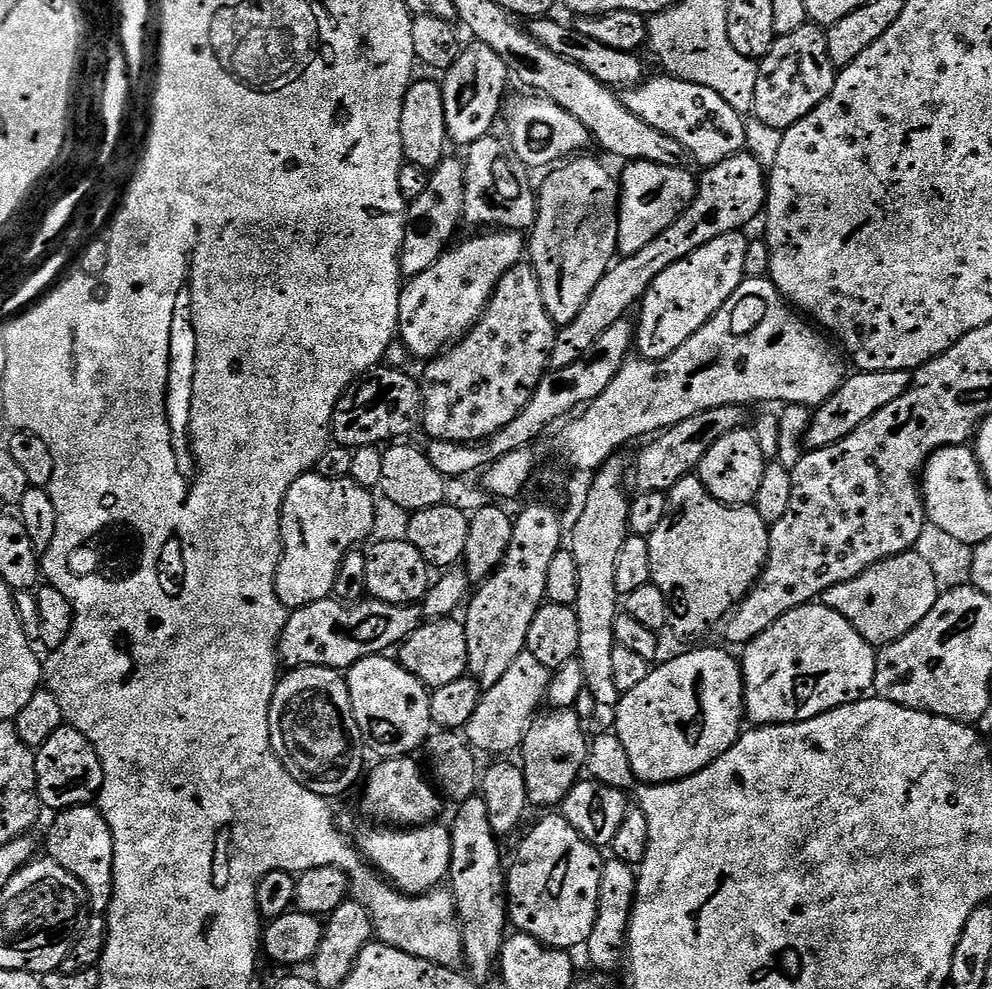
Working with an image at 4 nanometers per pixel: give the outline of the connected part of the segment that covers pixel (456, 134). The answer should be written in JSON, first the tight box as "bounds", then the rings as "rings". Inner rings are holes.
{"bounds":[442,42,510,146],"rings":[[[479,42],[461,51],[460,57],[443,73],[442,87],[446,106],[446,130],[453,145],[467,146],[478,138],[489,135],[500,116],[500,103],[504,100],[504,87],[508,84],[510,69],[504,59]]]}

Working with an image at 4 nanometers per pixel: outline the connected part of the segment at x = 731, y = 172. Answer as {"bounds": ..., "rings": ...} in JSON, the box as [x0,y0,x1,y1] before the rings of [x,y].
{"bounds":[550,150,768,369],"rings":[[[745,150],[718,162],[712,168],[704,168],[696,185],[696,196],[688,209],[674,221],[668,229],[650,246],[642,246],[638,254],[617,259],[608,273],[594,286],[594,294],[586,298],[586,306],[574,318],[572,324],[565,324],[556,333],[554,350],[550,361],[553,369],[565,368],[578,362],[595,349],[598,338],[614,326],[614,322],[625,319],[628,311],[635,309],[643,300],[646,290],[674,262],[685,260],[694,250],[706,246],[714,238],[722,238],[722,234],[730,234],[747,229],[747,224],[756,215],[765,211],[768,202],[768,176],[766,169],[758,158]]]}

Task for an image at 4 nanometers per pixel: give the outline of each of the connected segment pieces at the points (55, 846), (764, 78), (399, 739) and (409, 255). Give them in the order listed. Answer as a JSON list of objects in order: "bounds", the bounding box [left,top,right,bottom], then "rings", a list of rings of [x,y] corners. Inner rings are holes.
[{"bounds":[47,804,114,914],"rings":[[[80,804],[76,808],[66,808],[55,813],[56,821],[48,828],[47,855],[62,870],[70,870],[78,882],[88,892],[90,908],[100,914],[107,913],[112,900],[114,886],[114,838],[110,826],[100,813],[99,807],[92,804]]]},{"bounds":[755,23,838,132],"rings":[[[808,23],[793,34],[779,36],[774,46],[759,61],[758,85],[755,86],[755,119],[781,132],[814,110],[832,93],[838,70],[830,58],[828,38],[821,25]]]},{"bounds":[346,654,434,754],"rings":[[[381,654],[379,656],[367,656],[353,664],[347,669],[346,679],[350,690],[350,702],[354,706],[354,718],[358,718],[358,726],[365,729],[367,735],[376,744],[381,744],[392,754],[412,754],[415,748],[423,749],[428,743],[428,737],[434,731],[432,723],[432,711],[430,702],[432,701],[429,689],[412,671],[404,667],[399,659],[391,655]]]},{"bounds":[400,155,468,278],"rings":[[[445,155],[444,161],[429,175],[426,191],[411,201],[407,209],[406,238],[400,251],[401,277],[411,278],[430,270],[440,255],[448,251],[456,227],[464,220],[464,187],[468,184],[468,170],[463,159],[460,161],[452,155]]]}]

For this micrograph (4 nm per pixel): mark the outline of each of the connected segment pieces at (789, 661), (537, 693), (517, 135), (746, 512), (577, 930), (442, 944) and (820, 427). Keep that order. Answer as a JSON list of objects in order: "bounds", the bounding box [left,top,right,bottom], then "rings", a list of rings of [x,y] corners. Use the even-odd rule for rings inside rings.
[{"bounds":[742,602,877,726],"rings":[[[823,602],[803,604],[794,610],[790,610],[786,614],[782,614],[782,618],[778,618],[778,622],[774,622],[774,626],[762,630],[762,634],[758,634],[749,644],[743,645],[742,652],[744,652],[744,656],[742,655],[744,710],[747,719],[756,726],[766,724],[797,724],[799,720],[809,720],[815,716],[820,716],[824,712],[841,708],[843,704],[851,704],[861,699],[861,697],[867,693],[864,691],[866,691],[867,688],[871,689],[876,683],[877,649],[869,644],[866,638],[862,638],[862,634],[858,634],[858,630],[854,630],[854,626],[846,618],[842,618],[842,614],[830,610]]]},{"bounds":[466,651,549,753],"rings":[[[527,651],[518,654],[518,658],[514,658],[514,663],[510,665],[510,670],[506,670],[496,685],[481,695],[480,704],[466,726],[466,739],[473,749],[481,753],[512,752],[515,748],[517,751],[524,743],[524,735],[532,727],[538,712],[536,707],[545,703],[549,679],[549,668],[542,666],[534,654]]]},{"bounds":[508,94,590,169],"rings":[[[527,94],[512,108],[512,117],[508,120],[508,132],[512,135],[510,147],[524,165],[525,169],[551,169],[561,162],[567,162],[577,154],[583,153],[590,137],[586,126],[570,114],[570,110],[562,110],[550,98],[539,94]]]},{"bounds":[648,474,770,636],"rings":[[[696,474],[683,476],[667,497],[668,513],[662,518],[658,530],[648,537],[652,583],[657,584],[668,599],[671,631],[680,636],[704,636],[739,605],[759,580],[768,563],[770,526],[755,506],[733,506],[715,500]]]},{"bounds":[506,814,606,950],"rings":[[[544,814],[540,821],[529,830],[524,836],[524,841],[520,844],[520,849],[516,852],[516,857],[512,860],[512,869],[509,867],[506,872],[506,899],[508,901],[508,914],[511,923],[515,925],[519,931],[536,936],[539,940],[546,944],[552,945],[554,948],[567,948],[569,950],[576,950],[576,947],[587,945],[590,934],[594,930],[594,922],[598,918],[598,902],[600,901],[600,887],[602,886],[602,870],[604,869],[606,860],[605,857],[600,857],[601,849],[597,845],[592,844],[589,840],[584,838],[570,824],[570,822],[562,814],[556,816],[548,816],[552,814]]]},{"bounds":[339,846,463,968],"rings":[[[356,846],[352,847],[352,860],[344,860],[339,868],[348,875],[353,899],[366,905],[372,914],[373,931],[381,943],[444,968],[459,967],[463,961],[463,929],[457,922],[456,902],[451,891],[439,888],[421,896],[403,894],[365,860]]]},{"bounds":[805,370,914,449],"rings":[[[902,370],[857,371],[855,375],[849,375],[844,385],[826,403],[813,411],[812,425],[805,440],[809,449],[825,448],[846,438],[851,432],[858,430],[862,422],[878,414],[882,406],[890,406],[894,398],[902,398],[902,394],[906,394],[906,390],[911,388],[914,379],[911,371],[903,372]]]}]

